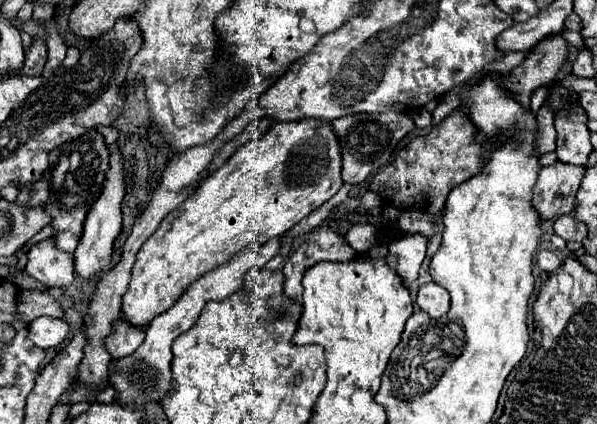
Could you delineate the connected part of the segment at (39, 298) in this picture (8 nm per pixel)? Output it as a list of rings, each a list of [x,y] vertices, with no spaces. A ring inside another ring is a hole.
[[[22,290],[18,294],[18,318],[26,320],[26,322],[32,322],[32,320],[36,320],[40,316],[62,318],[64,310],[48,292]]]

